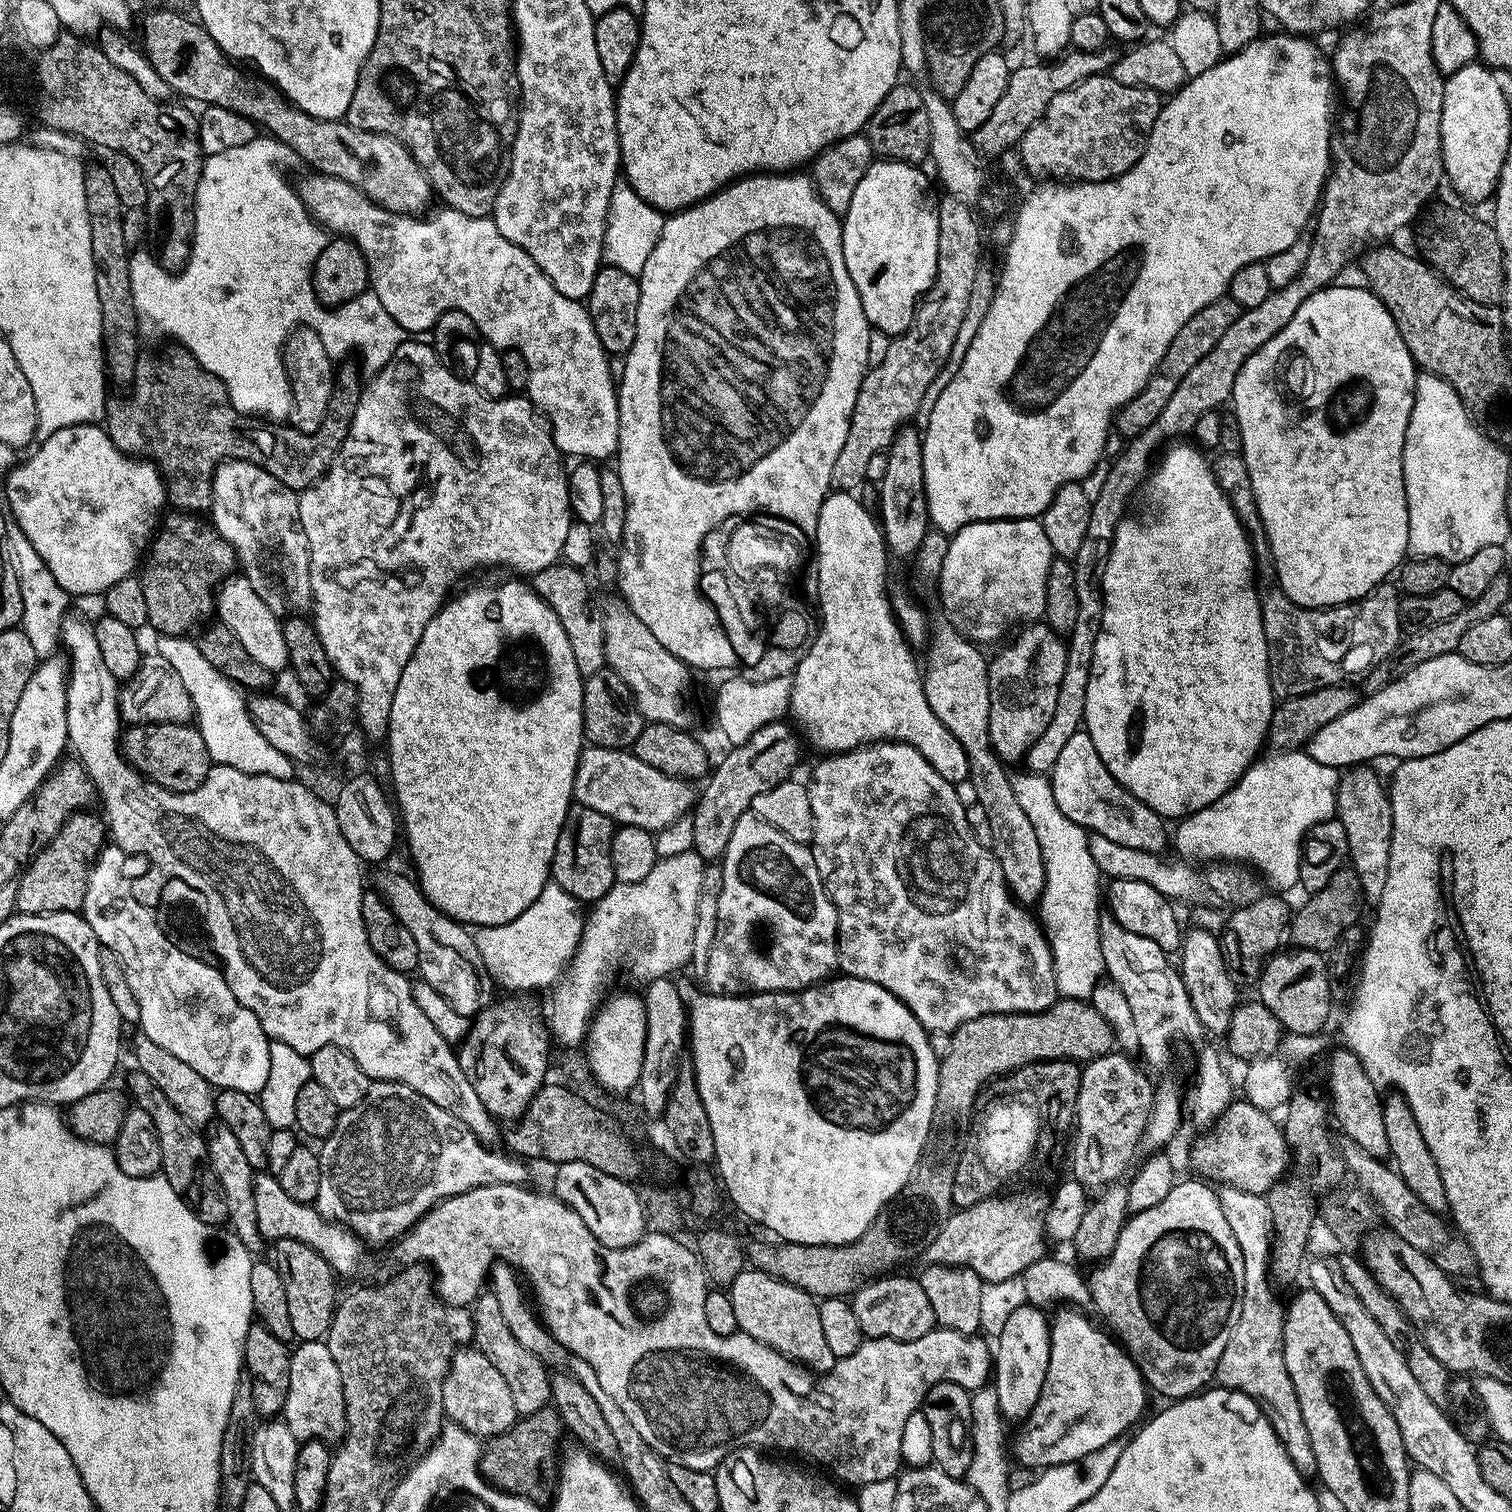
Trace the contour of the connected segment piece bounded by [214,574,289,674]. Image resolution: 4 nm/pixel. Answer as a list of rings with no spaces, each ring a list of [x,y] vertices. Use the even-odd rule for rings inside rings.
[[[233,574],[219,585],[214,596],[214,612],[217,617],[220,615],[219,623],[234,633],[242,645],[246,646],[247,653],[259,665],[273,674],[279,674],[289,667],[281,617],[272,613],[266,602],[262,602],[254,586],[250,586],[250,582],[243,574]]]

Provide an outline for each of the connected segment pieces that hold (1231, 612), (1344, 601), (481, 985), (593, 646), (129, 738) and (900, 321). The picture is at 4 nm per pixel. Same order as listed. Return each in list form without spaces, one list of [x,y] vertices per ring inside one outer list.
[[[1189,444],[1174,445],[1161,458],[1160,465],[1151,469],[1152,477],[1151,472],[1147,477],[1148,508],[1142,509],[1137,516],[1125,515],[1116,521],[1112,549],[1108,551],[1108,559],[1104,561],[1100,574],[1104,609],[1098,642],[1094,646],[1094,662],[1090,670],[1090,682],[1086,686],[1084,707],[1083,727],[1094,742],[1094,750],[1098,750],[1110,774],[1114,774],[1117,785],[1125,792],[1134,794],[1134,798],[1138,798],[1146,806],[1150,806],[1150,810],[1165,818],[1183,818],[1194,814],[1218,802],[1222,794],[1229,792],[1240,781],[1244,771],[1261,755],[1260,747],[1265,747],[1274,707],[1274,695],[1268,677],[1268,643],[1262,626],[1252,541],[1248,539],[1238,514],[1234,514],[1226,494],[1222,494],[1212,473],[1212,464],[1204,457],[1207,455],[1199,447]]]
[[[1339,284],[1318,288],[1314,295],[1307,296],[1302,306],[1298,306],[1294,318],[1286,322],[1284,329],[1270,338],[1266,346],[1246,358],[1242,370],[1238,370],[1234,378],[1230,401],[1231,411],[1238,418],[1238,426],[1242,426],[1242,455],[1246,470],[1250,470],[1250,486],[1254,486],[1258,514],[1262,514],[1262,526],[1272,547],[1281,589],[1302,608],[1325,610],[1348,606],[1358,602],[1363,596],[1369,596],[1377,586],[1391,577],[1388,576],[1391,572],[1393,575],[1399,569],[1409,555],[1410,514],[1404,485],[1404,443],[1410,410],[1414,410],[1414,390],[1418,375],[1410,350],[1406,350],[1406,342],[1402,342],[1402,334],[1398,334],[1398,326],[1384,303],[1368,291],[1367,287],[1347,288],[1346,285]]]
[[[384,872],[377,878],[375,887],[390,906],[394,918],[398,918],[398,922],[410,930],[414,942],[418,942],[418,972],[424,975],[421,976],[423,983],[434,986],[436,993],[459,1016],[475,1018],[494,1000],[494,981],[482,962],[482,954],[478,954],[475,935],[465,925],[439,912],[425,898],[419,883],[409,876],[403,876],[400,872]]]
[[[557,562],[546,566],[546,570],[531,573],[532,588],[558,614],[558,622],[562,622],[562,630],[566,630],[566,638],[570,638],[570,650],[574,650],[574,662],[578,662],[581,676],[587,678],[600,672],[606,665],[604,662],[604,613],[592,601],[592,588],[588,585],[585,573],[573,564]]]
[[[133,724],[123,733],[122,751],[137,772],[171,792],[192,792],[206,782],[212,759],[199,728],[186,724]]]
[[[877,159],[866,174],[862,174],[862,182],[854,189],[854,199],[850,210],[842,217],[840,229],[842,258],[846,258],[846,270],[850,270],[868,323],[891,338],[900,336],[914,322],[921,300],[936,281],[940,214],[937,201],[932,201],[932,192],[928,189],[927,174],[912,162]]]

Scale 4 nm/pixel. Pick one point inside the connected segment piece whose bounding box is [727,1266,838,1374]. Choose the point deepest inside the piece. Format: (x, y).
(780, 1315)

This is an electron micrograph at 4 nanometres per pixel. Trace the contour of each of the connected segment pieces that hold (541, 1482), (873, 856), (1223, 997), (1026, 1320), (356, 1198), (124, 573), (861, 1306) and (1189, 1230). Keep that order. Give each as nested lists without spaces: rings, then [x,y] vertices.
[[[552,1406],[538,1410],[533,1416],[517,1419],[513,1428],[506,1430],[501,1436],[491,1437],[483,1445],[480,1453],[481,1476],[492,1487],[499,1488],[501,1492],[509,1492],[511,1496],[524,1496],[537,1502],[547,1501],[550,1484],[548,1488],[544,1471],[548,1468],[548,1460],[557,1459],[556,1435],[564,1431],[564,1423]]]
[[[881,742],[879,744],[865,744],[862,748],[854,748],[851,752],[843,754],[828,754],[823,757],[824,760],[816,769],[810,773],[810,779],[816,783],[816,796],[814,796],[814,834],[812,835],[811,850],[816,859],[818,870],[822,874],[826,874],[826,887],[828,889],[828,897],[832,900],[832,905],[836,908],[838,914],[838,922],[840,923],[840,931],[838,933],[838,947],[840,950],[839,971],[846,976],[853,976],[859,980],[869,980],[878,986],[882,986],[886,990],[890,990],[890,994],[894,994],[894,998],[901,1000],[908,1007],[910,1014],[914,1014],[914,1018],[918,1018],[918,1022],[924,1027],[925,1032],[931,1034],[933,1032],[955,1032],[958,1026],[962,1026],[966,1022],[970,1022],[979,1016],[985,1016],[991,1012],[1001,1012],[1002,1014],[1010,1014],[1011,1012],[1041,1012],[1056,1003],[1058,993],[1056,991],[1056,983],[1054,982],[1054,962],[1052,961],[1052,951],[1048,945],[1048,938],[1044,935],[1044,929],[1038,923],[1037,917],[1032,916],[1027,907],[1021,906],[1017,901],[1012,899],[1011,892],[1008,891],[1008,883],[1002,874],[1002,866],[998,866],[996,856],[992,853],[991,847],[986,844],[980,844],[976,840],[974,830],[968,821],[968,809],[965,801],[960,801],[957,789],[950,782],[946,782],[946,778],[942,778],[942,774],[938,774],[934,770],[934,766],[930,766],[930,762],[926,762],[926,758],[922,758],[922,754],[918,754],[918,750],[914,750],[914,746],[909,744],[898,744],[895,742]]]
[[[1192,926],[1182,936],[1182,947],[1179,949],[1178,967],[1180,977],[1190,994],[1190,1002],[1194,1006],[1194,1014],[1198,1014],[1200,1025],[1209,1033],[1227,1033],[1228,1023],[1232,1020],[1232,1011],[1236,1009],[1238,985],[1228,972],[1224,955],[1220,949],[1217,935],[1207,928]]]
[[[1025,1302],[1014,1310],[1002,1334],[994,1340],[994,1387],[1000,1415],[1008,1422],[1027,1420],[1044,1389],[1046,1366],[1050,1362],[1050,1320],[1042,1313],[1039,1307]]]
[[[378,1080],[369,1087],[366,1098],[362,1098],[362,1102],[358,1106],[346,1108],[341,1111],[332,1135],[323,1141],[322,1147],[319,1149],[320,1165],[322,1166],[322,1186],[318,1186],[318,1198],[316,1199],[314,1207],[329,1222],[343,1224],[345,1228],[349,1228],[355,1236],[360,1237],[365,1245],[371,1246],[371,1244],[388,1243],[388,1245],[391,1245],[393,1242],[399,1240],[400,1237],[405,1236],[441,1200],[445,1200],[451,1196],[457,1196],[466,1190],[477,1188],[478,1186],[490,1186],[491,1184],[524,1184],[527,1181],[527,1166],[529,1167],[529,1165],[515,1155],[507,1154],[508,1156],[503,1156],[502,1153],[495,1152],[496,1150],[495,1147],[483,1144],[465,1124],[458,1122],[458,1118],[446,1114],[446,1110],[442,1110],[442,1106],[438,1106],[434,1102],[430,1102],[430,1098],[422,1098],[422,1094],[410,1090],[410,1086],[399,1084],[393,1080]]]
[[[99,423],[71,424],[54,434],[43,437],[39,442],[41,443],[40,449],[25,464],[17,463],[8,473],[8,479],[3,485],[4,492],[8,495],[8,508],[12,511],[9,512],[11,519],[16,520],[22,534],[26,534],[26,538],[30,538],[30,546],[34,546],[34,550],[38,550],[38,554],[42,554],[42,562],[46,562],[50,574],[54,574],[54,578],[58,578],[58,586],[62,586],[62,590],[66,590],[69,597],[99,597],[107,588],[114,586],[114,582],[122,582],[122,578],[133,575],[137,571],[138,565],[157,531],[158,521],[161,519],[160,511],[166,508],[168,489],[164,487],[164,477],[160,475],[160,469],[151,460],[127,456],[124,452],[120,452],[118,446],[114,446],[107,431]]]
[[[885,1274],[856,1289],[850,1303],[862,1334],[870,1340],[913,1340],[937,1327],[934,1310],[926,1299],[919,1279],[913,1276]]]
[[[1191,1179],[1173,1184],[1158,1205],[1129,1215],[1112,1253],[1093,1267],[1096,1269],[1092,1277],[1089,1275],[1086,1280],[1091,1303],[1096,1304],[1103,1323],[1138,1366],[1144,1383],[1155,1395],[1172,1396],[1168,1398],[1194,1396],[1213,1383],[1218,1358],[1222,1358],[1222,1350],[1230,1342],[1242,1302],[1242,1252],[1238,1250],[1238,1238],[1234,1238],[1230,1222],[1222,1214],[1217,1189],[1203,1179]]]

